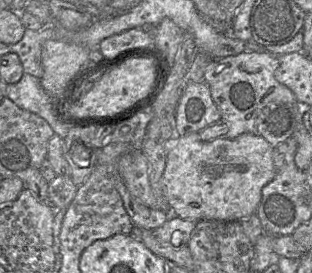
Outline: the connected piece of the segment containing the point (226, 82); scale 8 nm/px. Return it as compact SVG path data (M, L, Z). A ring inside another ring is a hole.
M242 52L237 55L211 60L205 68L204 80L208 83L213 101L221 118L228 125L226 138L236 138L244 133L257 133L256 118L270 102L295 104L291 90L275 78L278 57L269 52Z

